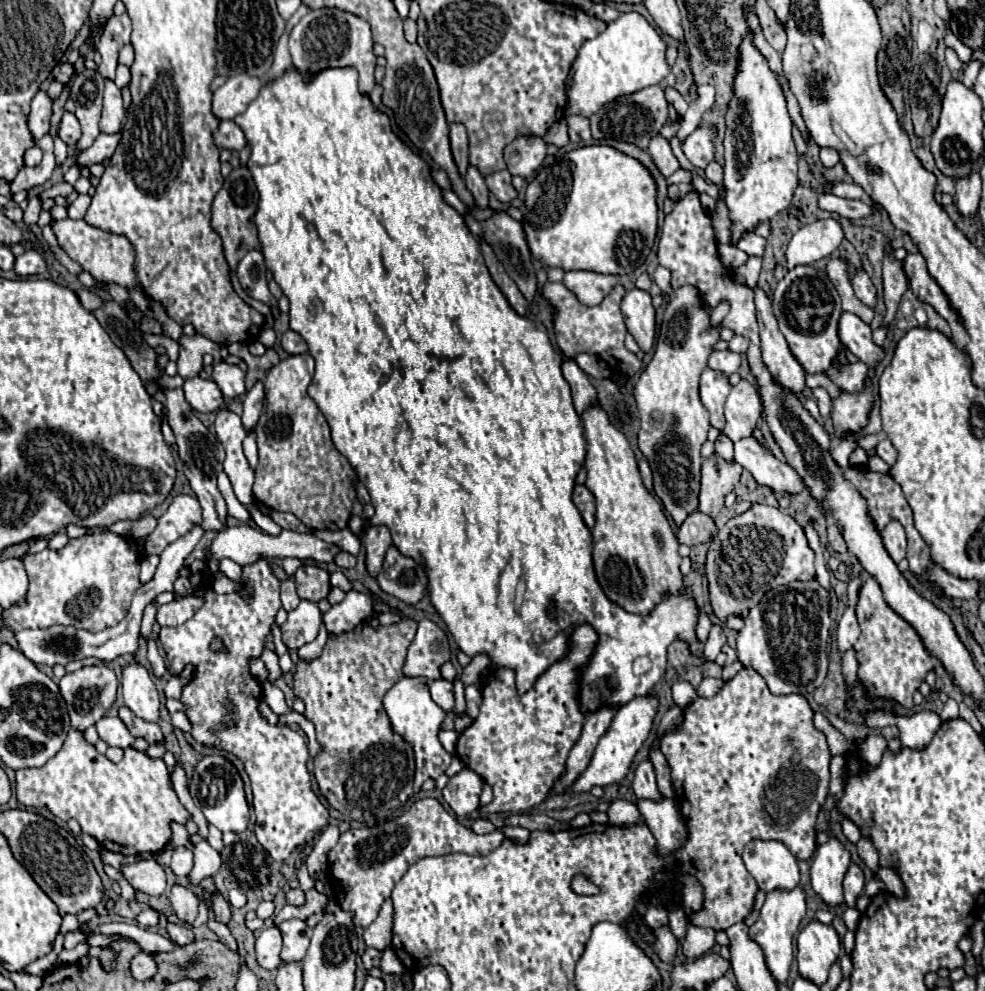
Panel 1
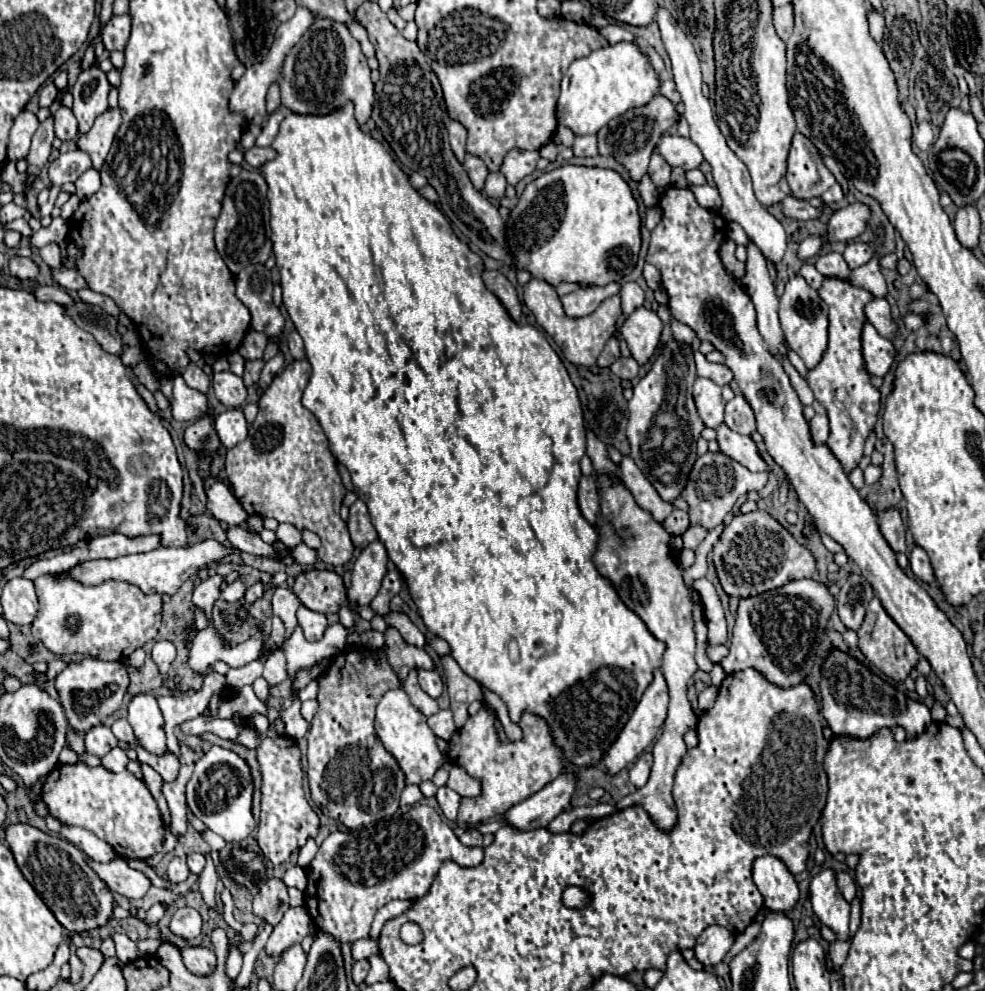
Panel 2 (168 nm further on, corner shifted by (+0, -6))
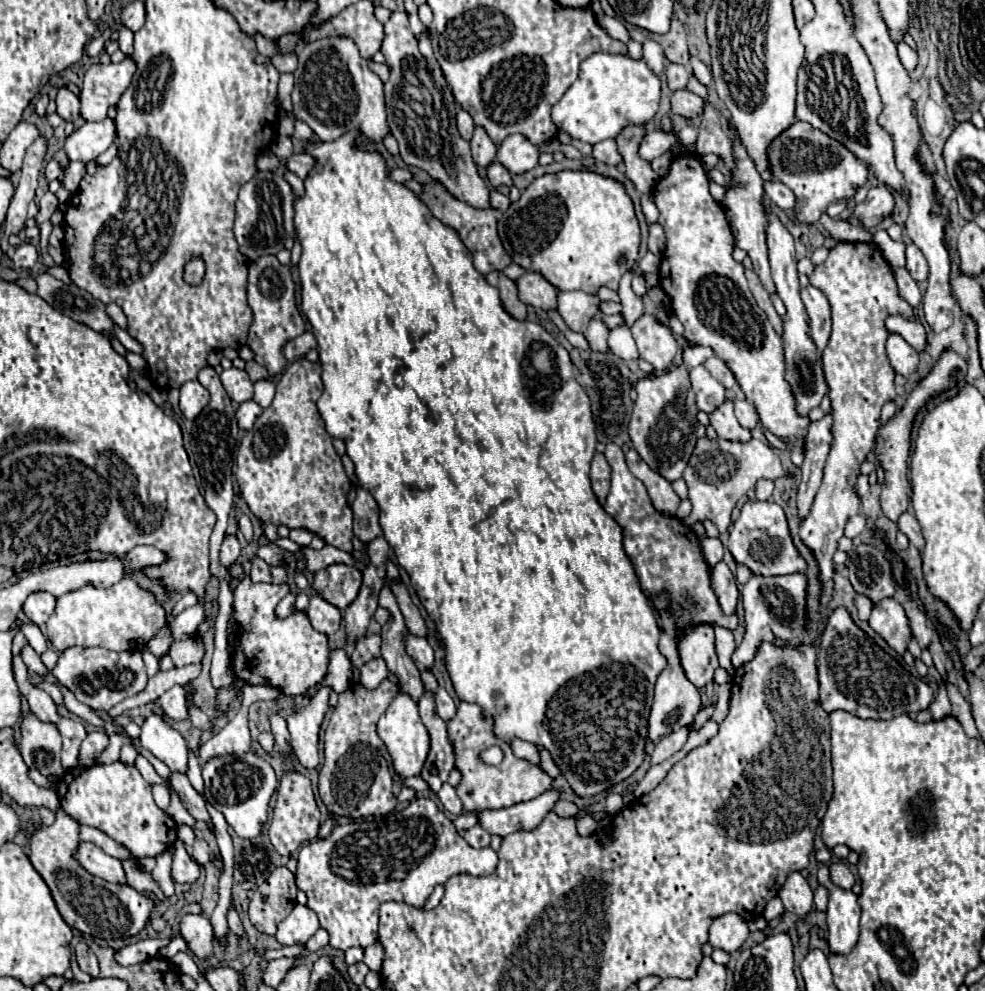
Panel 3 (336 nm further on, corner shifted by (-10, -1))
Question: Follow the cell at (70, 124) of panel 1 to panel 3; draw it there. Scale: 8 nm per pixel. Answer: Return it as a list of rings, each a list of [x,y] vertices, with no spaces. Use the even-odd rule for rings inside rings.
[[[61,87],[59,93],[57,93],[57,113],[59,113],[65,121],[69,121],[69,123],[77,121],[79,115],[81,115],[79,97],[73,95],[67,87]]]

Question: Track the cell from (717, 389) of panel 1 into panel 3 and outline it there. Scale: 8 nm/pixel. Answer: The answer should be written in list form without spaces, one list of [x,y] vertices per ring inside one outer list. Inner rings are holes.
[[[703,365],[691,369],[691,383],[697,393],[697,407],[701,411],[713,413],[727,401],[725,387],[715,377],[711,377],[711,373]]]

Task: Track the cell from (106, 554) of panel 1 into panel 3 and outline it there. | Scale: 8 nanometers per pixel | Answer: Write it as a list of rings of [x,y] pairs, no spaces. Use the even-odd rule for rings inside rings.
[[[123,579],[111,585],[109,589],[83,587],[57,597],[57,607],[45,625],[45,635],[57,651],[65,651],[69,647],[105,647],[111,651],[141,651],[165,627],[165,623],[167,613],[163,605],[155,599],[155,595],[149,589],[139,587],[133,579]]]

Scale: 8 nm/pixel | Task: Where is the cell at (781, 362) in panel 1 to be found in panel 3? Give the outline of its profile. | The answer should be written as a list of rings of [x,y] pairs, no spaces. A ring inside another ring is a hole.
[[[735,139],[735,159],[737,159],[737,173],[733,175],[733,183],[725,195],[725,213],[731,221],[731,231],[735,235],[735,245],[739,249],[745,249],[753,261],[753,271],[757,273],[759,281],[763,283],[765,291],[769,295],[775,295],[775,285],[771,279],[771,271],[769,271],[769,261],[767,261],[767,245],[765,245],[765,213],[763,213],[763,179],[759,177],[753,161],[747,157],[747,151],[743,149],[743,145]]]

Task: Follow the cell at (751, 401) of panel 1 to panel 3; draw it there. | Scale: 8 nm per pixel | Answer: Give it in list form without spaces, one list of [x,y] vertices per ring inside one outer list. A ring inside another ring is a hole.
[[[747,399],[735,401],[735,417],[739,419],[741,427],[745,427],[745,429],[749,429],[749,431],[755,429],[757,423],[759,423],[759,415],[757,415],[755,407],[753,407]]]

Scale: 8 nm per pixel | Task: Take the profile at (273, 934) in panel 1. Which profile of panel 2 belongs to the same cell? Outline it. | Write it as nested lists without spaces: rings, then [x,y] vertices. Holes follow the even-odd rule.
[[[289,908],[283,920],[273,928],[265,952],[269,956],[281,956],[289,946],[299,944],[311,932],[311,918],[303,908]]]

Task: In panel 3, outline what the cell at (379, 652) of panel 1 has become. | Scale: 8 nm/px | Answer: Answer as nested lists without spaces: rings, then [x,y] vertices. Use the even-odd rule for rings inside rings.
[[[385,679],[377,689],[367,689],[361,683],[353,683],[347,691],[339,693],[339,703],[333,709],[331,721],[325,729],[325,761],[319,771],[319,795],[325,807],[333,815],[345,815],[345,817],[371,817],[371,815],[387,815],[397,807],[397,795],[403,789],[403,777],[395,771],[391,771],[391,755],[385,749],[385,743],[377,735],[377,721],[397,695],[397,687]]]

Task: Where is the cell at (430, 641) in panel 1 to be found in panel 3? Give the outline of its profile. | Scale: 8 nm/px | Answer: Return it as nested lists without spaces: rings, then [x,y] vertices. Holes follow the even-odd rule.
[[[423,691],[423,697],[419,699],[419,715],[431,735],[431,753],[425,761],[421,777],[433,791],[439,791],[449,773],[455,769],[455,749],[449,739],[445,721],[435,715],[435,695],[431,691]]]

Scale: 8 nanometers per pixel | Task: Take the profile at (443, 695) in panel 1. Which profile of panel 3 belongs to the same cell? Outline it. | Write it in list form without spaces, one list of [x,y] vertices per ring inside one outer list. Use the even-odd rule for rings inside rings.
[[[407,635],[405,645],[407,645],[409,657],[413,659],[413,663],[417,665],[419,671],[431,671],[431,669],[433,669],[435,657],[433,657],[433,649],[431,649],[431,645],[427,643],[427,639],[415,637],[415,635]]]

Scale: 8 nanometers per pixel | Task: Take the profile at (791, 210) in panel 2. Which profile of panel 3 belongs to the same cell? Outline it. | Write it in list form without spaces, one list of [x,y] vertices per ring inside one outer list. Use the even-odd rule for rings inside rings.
[[[765,181],[763,189],[765,189],[765,195],[767,195],[777,207],[781,207],[781,209],[793,209],[793,207],[795,207],[795,195],[793,195],[793,191],[791,191],[787,185],[783,185],[783,183],[779,183],[779,181],[775,181],[775,183]]]

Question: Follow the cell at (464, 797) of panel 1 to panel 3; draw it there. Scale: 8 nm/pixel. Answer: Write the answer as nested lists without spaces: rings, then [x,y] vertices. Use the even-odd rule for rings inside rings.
[[[443,783],[443,787],[439,789],[437,795],[439,795],[443,807],[445,807],[449,813],[453,813],[453,815],[461,815],[461,813],[463,813],[463,805],[461,805],[457,793],[455,793],[455,787],[451,787],[449,783]]]

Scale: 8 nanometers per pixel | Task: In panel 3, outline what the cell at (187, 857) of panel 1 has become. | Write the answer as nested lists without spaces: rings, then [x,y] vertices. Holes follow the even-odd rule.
[[[177,839],[177,843],[173,847],[175,847],[173,867],[171,867],[173,881],[177,881],[177,883],[195,883],[199,873],[201,873],[199,863],[187,855],[187,851],[183,847],[183,841]]]

